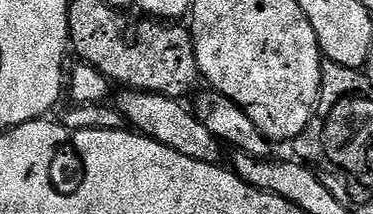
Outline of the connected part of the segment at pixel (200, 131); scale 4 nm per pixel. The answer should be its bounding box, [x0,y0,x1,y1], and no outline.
[116,91,224,165]

